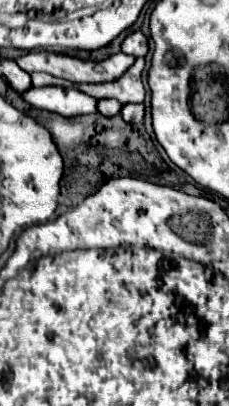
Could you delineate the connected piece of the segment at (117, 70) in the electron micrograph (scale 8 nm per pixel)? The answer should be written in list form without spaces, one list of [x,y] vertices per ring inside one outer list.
[[[32,51],[16,59],[16,63],[26,71],[42,71],[50,73],[54,77],[68,79],[72,83],[108,83],[116,81],[134,65],[134,57],[118,53],[102,63],[94,61],[80,61],[78,57],[62,55],[62,53],[50,53],[50,51]]]

